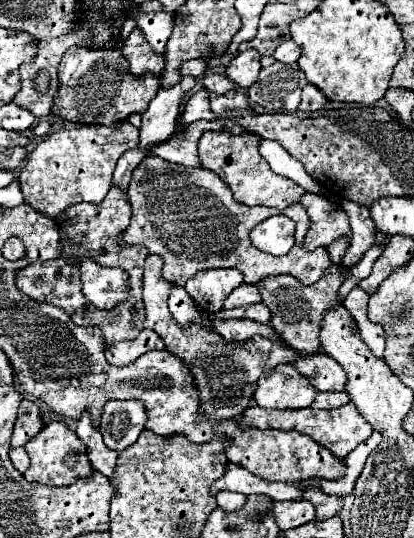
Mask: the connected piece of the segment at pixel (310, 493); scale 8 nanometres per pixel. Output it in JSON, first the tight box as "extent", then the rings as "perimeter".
{"extent":[302,488,342,520],"perimeter":[[[310,488],[304,492],[302,500],[310,500],[316,508],[316,518],[318,520],[326,520],[338,514],[338,510],[342,508],[342,498],[338,496],[328,496],[324,492],[320,492],[318,488]]]}

